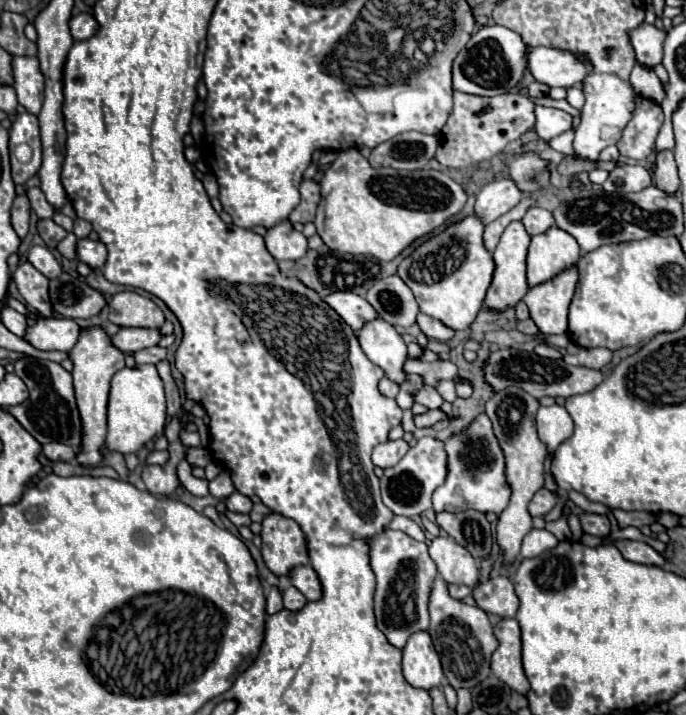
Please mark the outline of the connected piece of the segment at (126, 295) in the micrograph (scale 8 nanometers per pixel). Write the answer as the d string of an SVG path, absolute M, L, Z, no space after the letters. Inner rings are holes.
M125 290L111 296L109 308L111 308L109 320L121 328L123 326L161 328L161 324L165 322L165 316L159 310L159 306L137 292Z

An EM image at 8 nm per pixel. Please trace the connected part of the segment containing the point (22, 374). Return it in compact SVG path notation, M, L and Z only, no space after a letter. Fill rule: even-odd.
M19 358L15 362L15 374L29 388L29 398L23 404L13 406L9 410L21 422L21 426L41 444L61 442L71 448L79 448L81 446L81 418L75 404L71 374L61 364L39 360L39 358Z

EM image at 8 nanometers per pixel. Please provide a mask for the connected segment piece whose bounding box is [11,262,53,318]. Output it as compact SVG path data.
M23 262L15 268L15 272L11 274L13 282L17 284L17 290L21 292L21 296L27 300L27 304L39 312L39 316L49 318L51 316L51 302L49 302L49 294L47 294L47 284L49 280L35 270L35 266L31 266L29 262Z

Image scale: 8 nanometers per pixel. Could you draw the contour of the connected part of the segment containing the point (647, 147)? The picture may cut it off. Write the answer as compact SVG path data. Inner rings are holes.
M635 96L635 110L627 122L617 148L623 158L643 160L655 150L655 138L663 126L663 110L655 100Z

